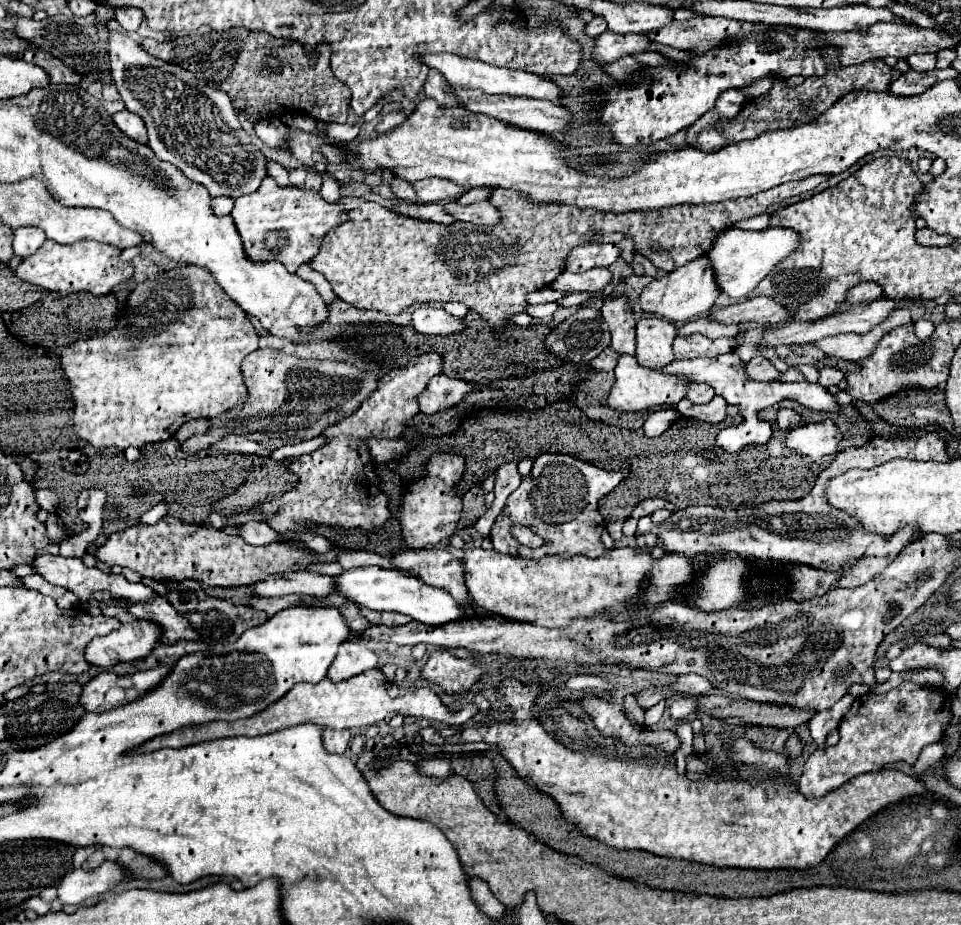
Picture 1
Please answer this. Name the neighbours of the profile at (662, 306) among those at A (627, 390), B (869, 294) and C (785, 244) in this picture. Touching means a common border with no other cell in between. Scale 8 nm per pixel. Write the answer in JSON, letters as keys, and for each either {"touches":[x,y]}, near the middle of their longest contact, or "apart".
{"A":"apart","B":"apart","C":{"touches":[713,273]}}

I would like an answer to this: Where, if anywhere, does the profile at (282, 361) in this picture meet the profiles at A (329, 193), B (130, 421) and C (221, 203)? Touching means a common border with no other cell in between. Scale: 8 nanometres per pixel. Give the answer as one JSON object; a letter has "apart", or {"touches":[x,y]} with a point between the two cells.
{"A":"apart","B":{"touches":[242,375]},"C":"apart"}

